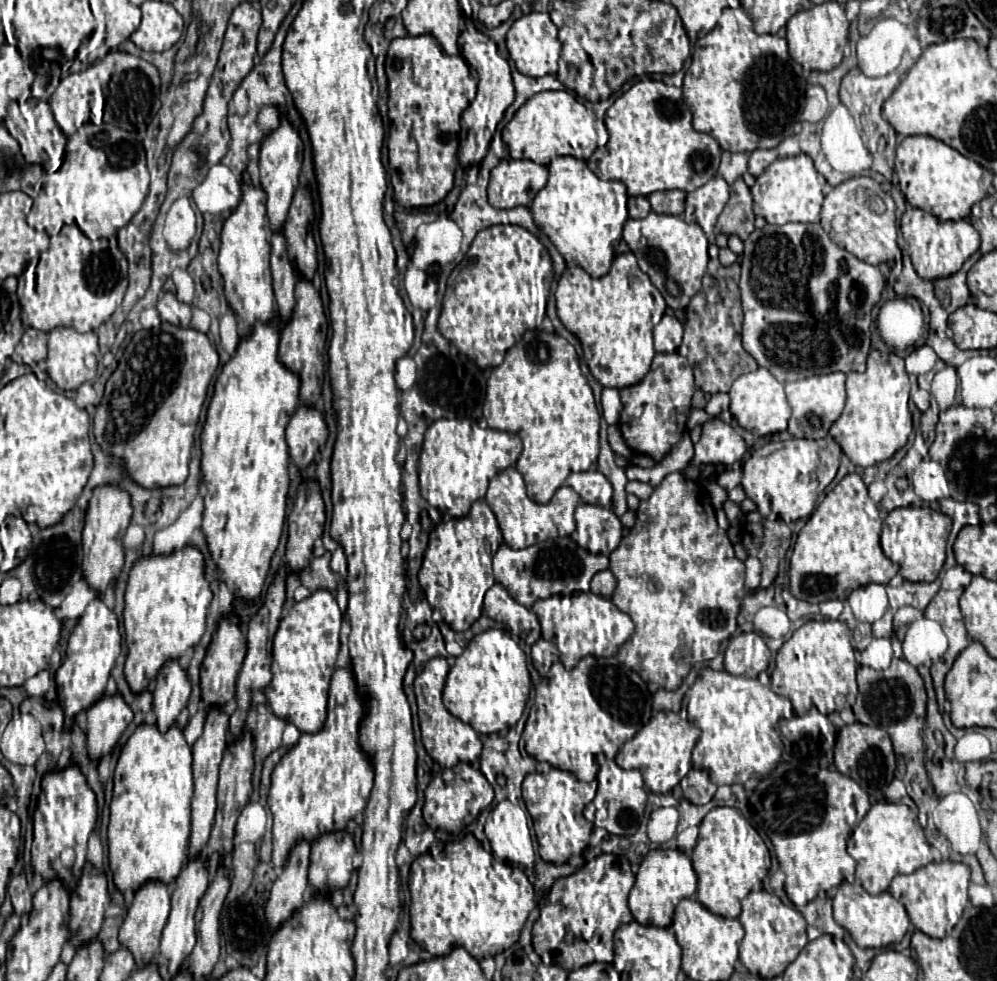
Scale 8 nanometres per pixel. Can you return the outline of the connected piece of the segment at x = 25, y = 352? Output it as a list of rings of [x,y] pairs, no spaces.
[[[28,327],[18,345],[18,353],[26,365],[40,367],[40,363],[46,359],[46,333]]]

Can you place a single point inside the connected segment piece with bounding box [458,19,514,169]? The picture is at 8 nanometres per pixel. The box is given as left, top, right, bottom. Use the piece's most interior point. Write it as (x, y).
(480, 119)

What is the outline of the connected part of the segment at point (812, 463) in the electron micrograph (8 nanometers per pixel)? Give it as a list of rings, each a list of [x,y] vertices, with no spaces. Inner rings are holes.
[[[788,439],[770,441],[764,447],[754,449],[742,469],[744,493],[754,501],[758,513],[766,519],[790,523],[808,517],[814,511],[818,495],[832,483],[838,471],[838,459],[830,453],[824,439]]]

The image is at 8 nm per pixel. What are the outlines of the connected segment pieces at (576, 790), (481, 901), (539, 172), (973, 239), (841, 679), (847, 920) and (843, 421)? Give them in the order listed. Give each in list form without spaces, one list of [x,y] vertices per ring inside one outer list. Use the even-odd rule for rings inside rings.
[[[552,769],[550,773],[526,775],[522,783],[522,799],[534,821],[534,833],[538,839],[538,853],[544,861],[562,865],[572,855],[582,853],[588,847],[593,831],[593,823],[586,821],[582,809],[594,799],[598,783],[582,782],[572,773],[562,769]]]
[[[466,835],[462,841],[446,843],[435,857],[430,853],[420,855],[410,867],[410,935],[430,955],[448,955],[454,947],[464,947],[474,959],[496,955],[514,945],[528,919],[528,913],[536,906],[535,890],[524,871],[508,861],[496,861],[474,835]]]
[[[502,159],[490,175],[488,183],[488,201],[496,209],[512,209],[518,205],[530,207],[534,195],[546,185],[548,181],[548,169],[544,165],[538,165],[534,161],[516,161],[516,159]]]
[[[908,207],[904,211],[900,219],[900,231],[908,243],[912,265],[922,279],[940,279],[954,275],[956,271],[960,271],[962,263],[980,247],[980,235],[966,219],[940,223],[934,215],[916,207]]]
[[[808,621],[798,631],[794,631],[794,635],[780,647],[770,683],[774,693],[792,701],[796,715],[804,715],[812,705],[820,713],[830,715],[834,711],[842,711],[848,705],[854,705],[854,699],[858,695],[856,669],[858,663],[854,659],[846,623]]]
[[[842,881],[838,885],[838,893],[834,897],[834,919],[852,935],[858,947],[874,947],[874,949],[902,941],[910,925],[904,905],[896,901],[888,891],[872,897],[862,889],[860,883],[848,883],[848,881]]]
[[[870,351],[864,373],[846,375],[846,407],[840,419],[830,427],[830,435],[842,447],[844,455],[860,465],[870,467],[890,459],[898,449],[906,445],[913,432],[909,409],[910,381],[904,369],[904,359],[894,353]]]

